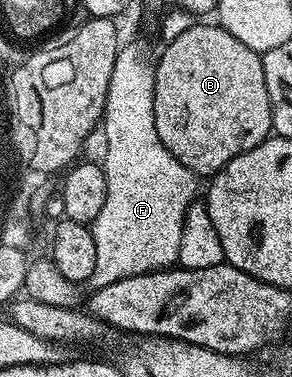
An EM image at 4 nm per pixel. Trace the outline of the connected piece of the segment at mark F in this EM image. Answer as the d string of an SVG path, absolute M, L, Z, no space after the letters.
M140 41L123 43L118 50L116 66L112 66L112 82L108 82L106 111L100 121L100 132L106 135L106 153L100 163L106 179L106 197L100 214L89 225L92 242L96 242L96 267L88 281L91 289L103 288L120 278L142 276L146 272L169 270L178 264L180 238L184 230L184 218L200 196L197 172L188 170L160 142L154 121L154 66L146 48Z

